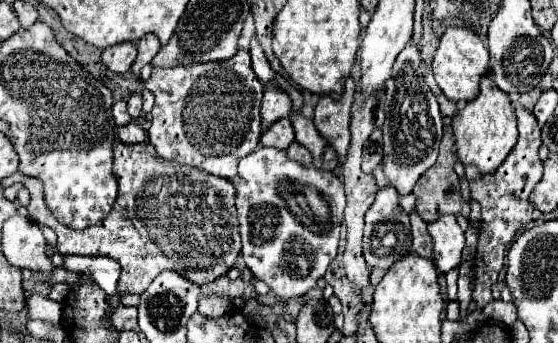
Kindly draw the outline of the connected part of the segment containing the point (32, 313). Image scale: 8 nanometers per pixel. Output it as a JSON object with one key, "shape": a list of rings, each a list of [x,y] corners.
{"shape":[[[30,292],[24,300],[24,310],[28,312],[28,318],[38,318],[50,324],[60,326],[62,324],[62,304],[56,300],[50,300],[48,296],[42,296],[38,292]]]}

